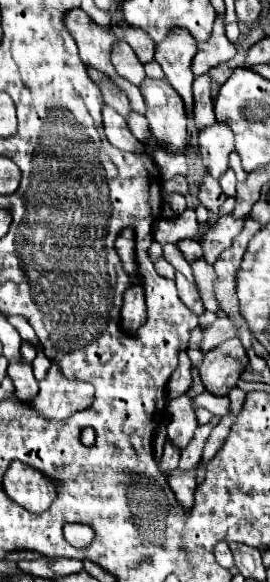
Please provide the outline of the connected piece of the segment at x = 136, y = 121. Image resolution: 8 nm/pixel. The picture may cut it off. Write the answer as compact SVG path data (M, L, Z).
M131 111L129 119L127 119L127 125L129 125L129 131L131 131L139 141L141 141L143 135L147 135L147 131L149 131L149 125L147 125L145 117L139 115L137 111Z

